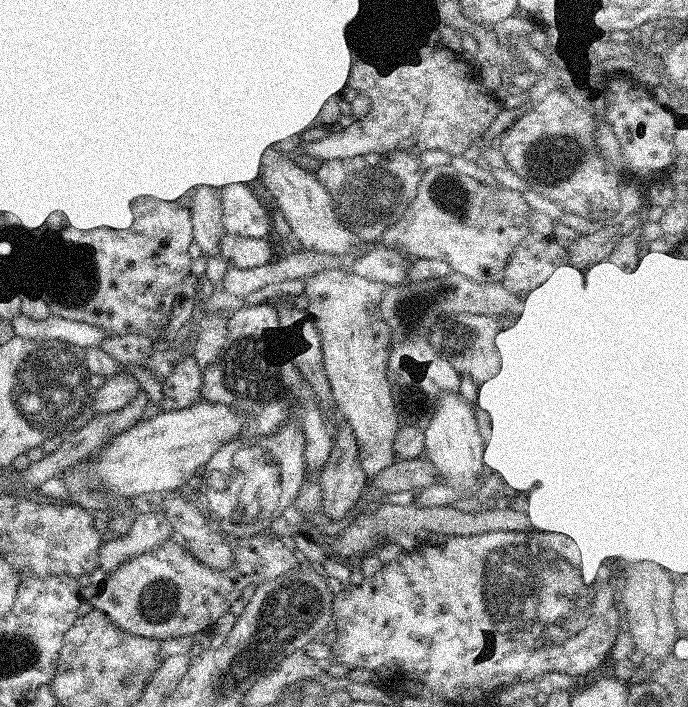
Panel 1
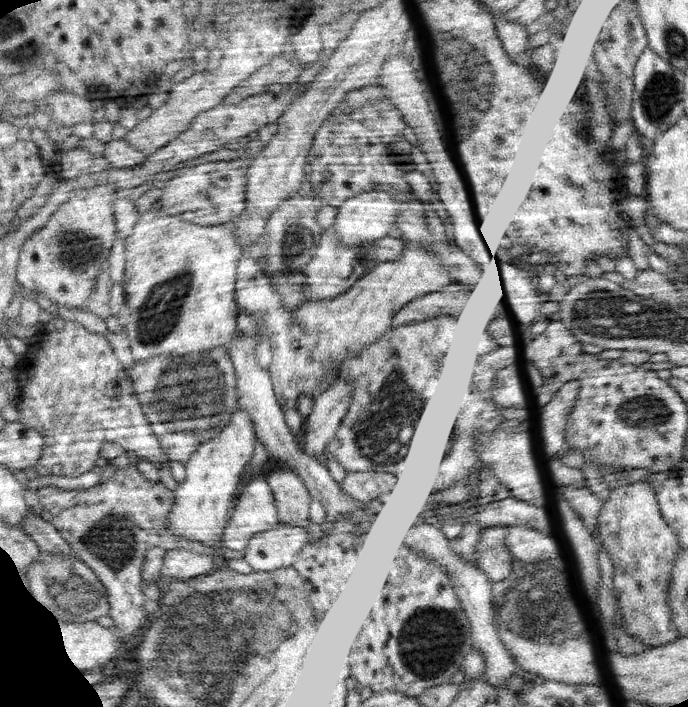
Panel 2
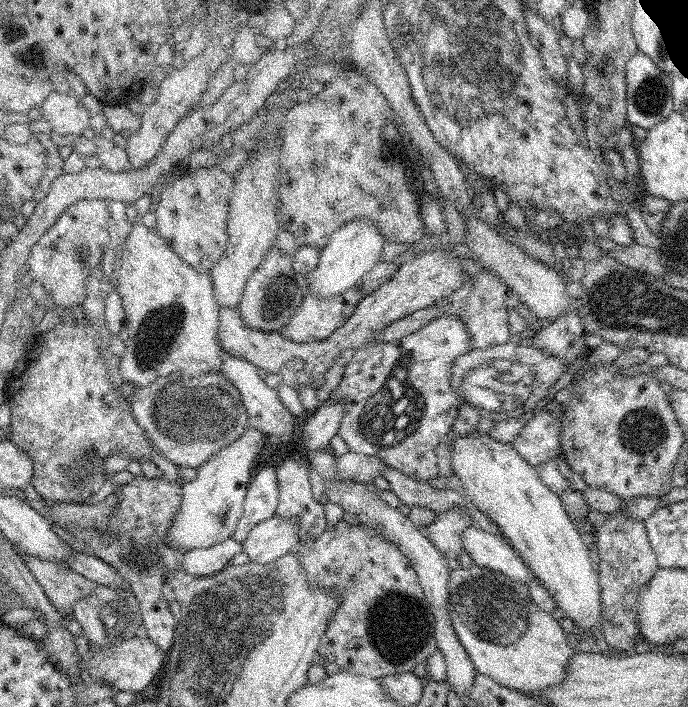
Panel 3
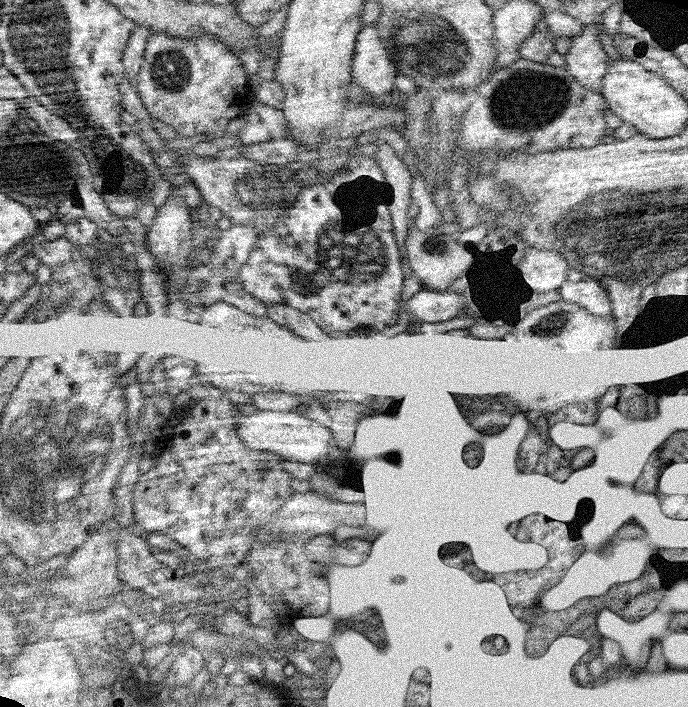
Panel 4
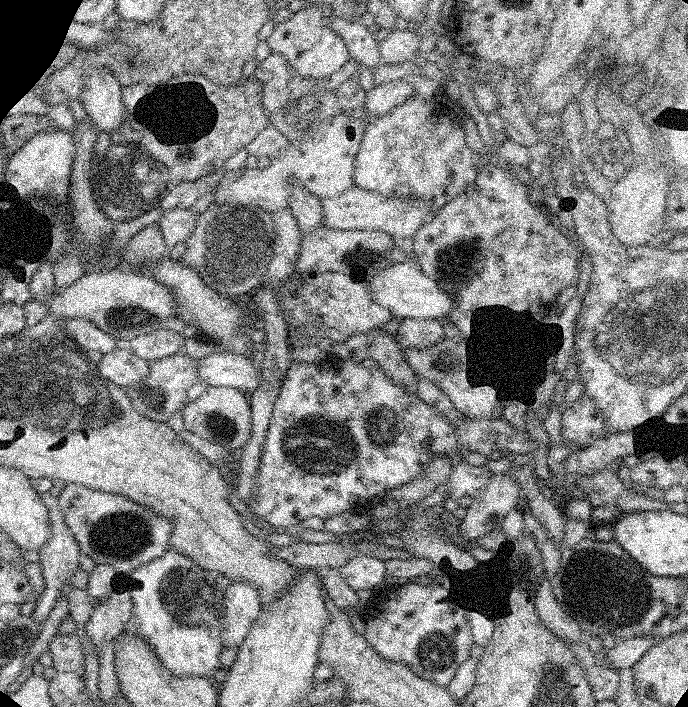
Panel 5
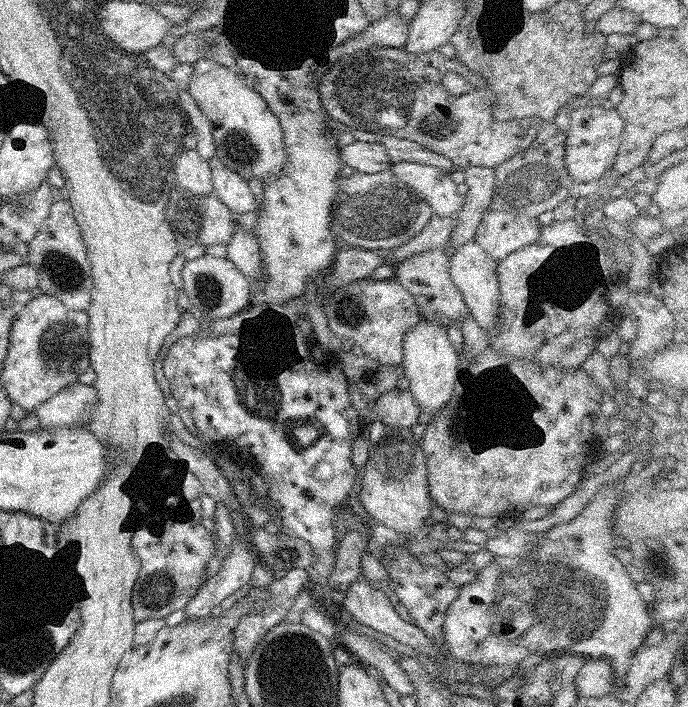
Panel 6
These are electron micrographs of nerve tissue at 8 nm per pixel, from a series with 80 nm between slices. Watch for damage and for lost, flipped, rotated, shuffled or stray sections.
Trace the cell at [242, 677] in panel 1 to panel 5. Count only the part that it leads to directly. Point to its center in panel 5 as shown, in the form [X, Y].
[532, 704]

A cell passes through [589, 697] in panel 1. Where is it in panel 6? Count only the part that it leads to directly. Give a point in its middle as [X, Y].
[596, 678]

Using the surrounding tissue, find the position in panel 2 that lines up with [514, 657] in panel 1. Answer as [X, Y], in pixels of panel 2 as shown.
[504, 72]

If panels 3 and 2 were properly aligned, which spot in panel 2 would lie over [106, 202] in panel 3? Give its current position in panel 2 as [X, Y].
[105, 196]

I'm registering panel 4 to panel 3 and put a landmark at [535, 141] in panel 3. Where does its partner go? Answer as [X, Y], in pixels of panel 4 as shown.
[69, 361]

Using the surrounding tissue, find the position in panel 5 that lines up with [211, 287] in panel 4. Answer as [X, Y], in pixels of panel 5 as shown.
[474, 430]

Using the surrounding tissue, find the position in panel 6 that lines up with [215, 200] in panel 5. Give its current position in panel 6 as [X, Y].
[410, 172]

